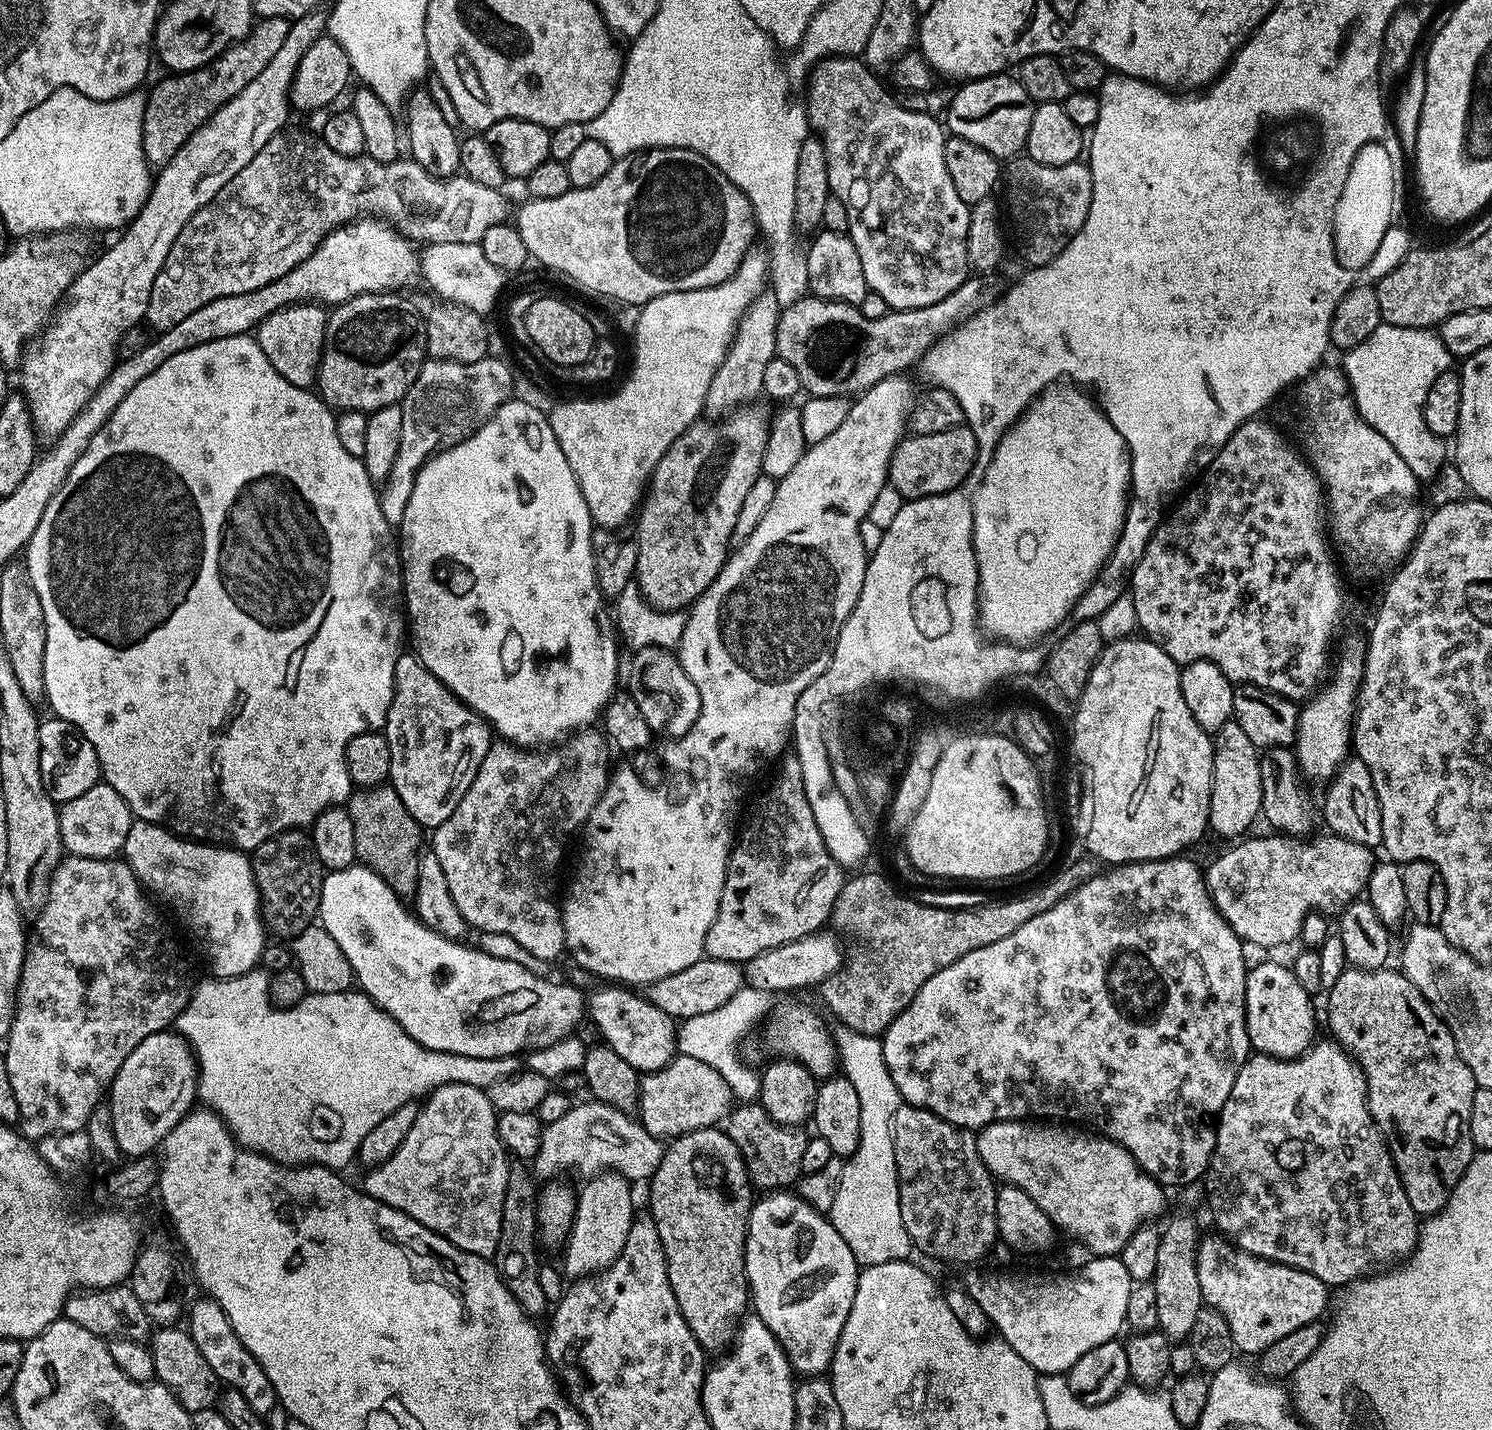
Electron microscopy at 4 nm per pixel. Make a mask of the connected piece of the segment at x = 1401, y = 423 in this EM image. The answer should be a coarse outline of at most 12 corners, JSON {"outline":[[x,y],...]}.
{"outline":[[1381,322],[1343,353],[1361,418],[1417,480],[1446,466],[1426,394],[1454,357],[1439,331]]}

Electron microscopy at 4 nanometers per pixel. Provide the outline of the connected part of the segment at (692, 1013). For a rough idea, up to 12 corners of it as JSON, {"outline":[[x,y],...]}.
{"outline":[[702,958],[647,985],[675,1018],[726,1006],[745,987],[741,965]]}

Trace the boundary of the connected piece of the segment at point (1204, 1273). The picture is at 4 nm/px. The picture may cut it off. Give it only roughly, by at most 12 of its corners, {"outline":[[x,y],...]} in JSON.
{"outline":[[1196,1248],[1205,1305],[1241,1353],[1317,1323],[1329,1285],[1243,1252]]}

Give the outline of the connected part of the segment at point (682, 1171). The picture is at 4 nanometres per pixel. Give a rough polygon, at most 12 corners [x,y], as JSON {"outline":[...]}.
{"outline":[[723,1127],[676,1137],[647,1211],[705,1353],[750,1308],[754,1203]]}

